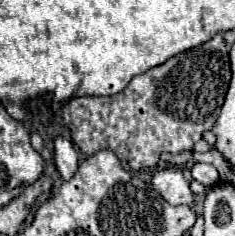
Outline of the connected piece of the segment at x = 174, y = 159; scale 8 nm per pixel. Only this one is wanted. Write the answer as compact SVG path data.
M183 151L177 154L163 153L161 159L172 166L180 167L192 159L192 151Z

